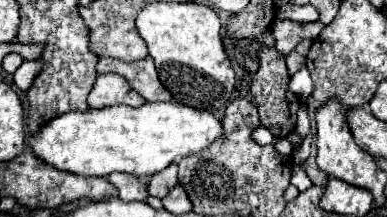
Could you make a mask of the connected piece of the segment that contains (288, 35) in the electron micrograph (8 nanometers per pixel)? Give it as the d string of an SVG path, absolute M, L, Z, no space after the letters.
M274 19L272 25L272 33L274 33L274 49L286 57L300 39L316 39L320 35L320 31L324 29L324 23L314 21L314 23L296 23L290 19Z

